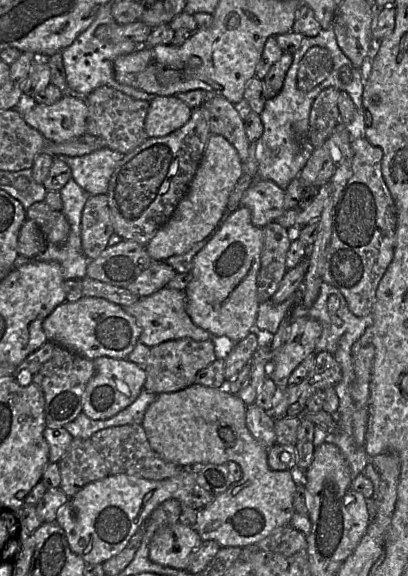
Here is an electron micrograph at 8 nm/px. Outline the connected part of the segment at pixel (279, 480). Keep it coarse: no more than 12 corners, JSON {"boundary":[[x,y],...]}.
{"boundary":[[226,388],[157,395],[142,426],[164,460],[235,462],[199,514],[202,541],[256,544],[289,525],[295,471],[268,466]]}

